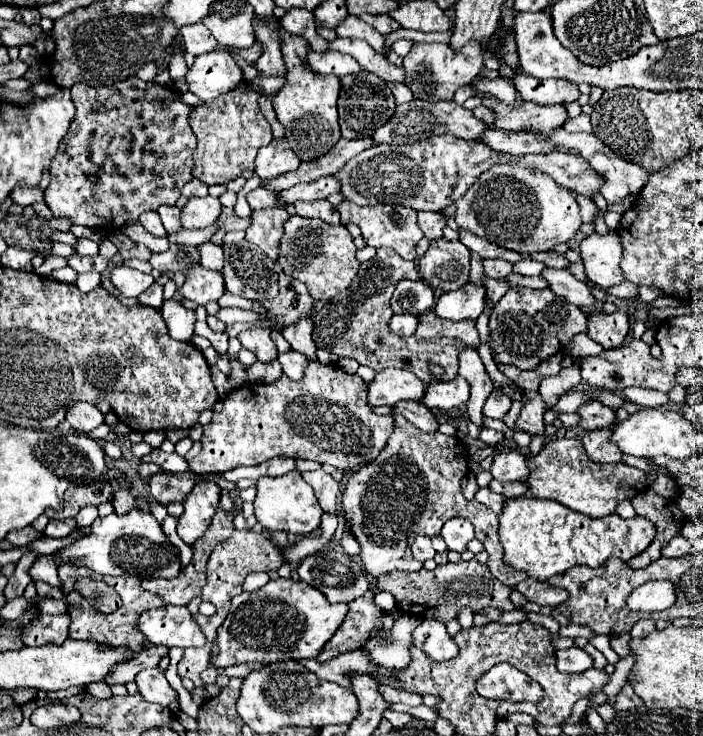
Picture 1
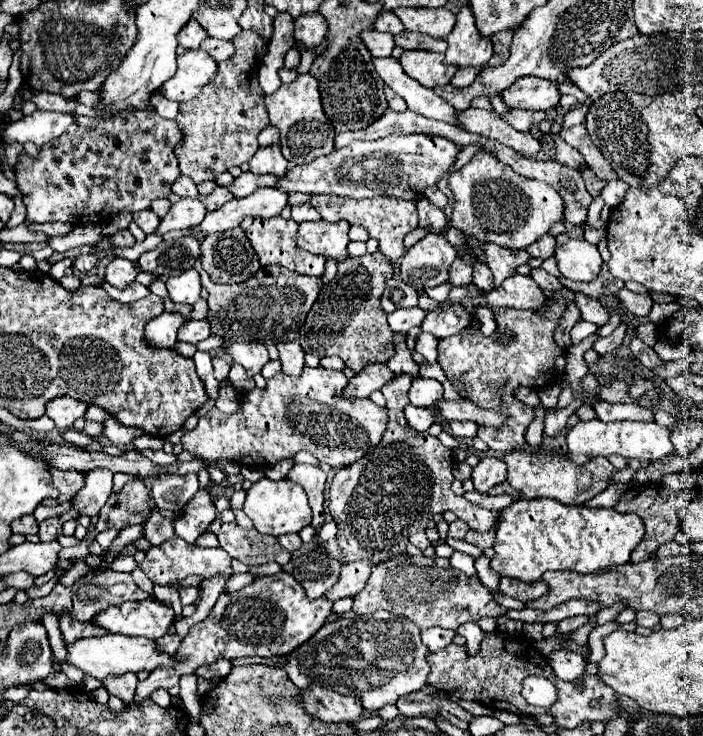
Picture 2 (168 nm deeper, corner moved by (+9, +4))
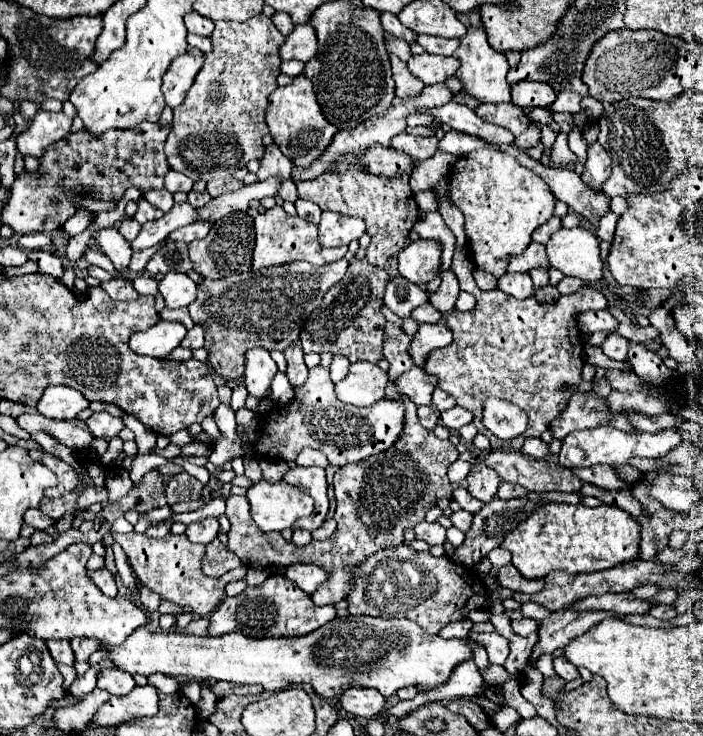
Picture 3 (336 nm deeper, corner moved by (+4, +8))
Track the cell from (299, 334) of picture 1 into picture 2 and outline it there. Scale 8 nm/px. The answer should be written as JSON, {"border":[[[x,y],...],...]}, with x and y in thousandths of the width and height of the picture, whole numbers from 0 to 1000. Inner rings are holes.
{"border":[[[397,466],[394,469],[397,482],[400,482],[400,496],[403,496],[403,507],[422,512],[428,507],[428,501],[434,499],[434,477],[428,474],[425,466]]]}

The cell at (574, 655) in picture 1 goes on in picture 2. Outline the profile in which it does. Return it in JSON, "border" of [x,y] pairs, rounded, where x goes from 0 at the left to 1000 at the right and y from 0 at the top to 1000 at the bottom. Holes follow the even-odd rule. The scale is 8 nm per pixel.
{"border":[[[789,885],[781,890],[778,901],[801,925],[815,925],[832,912],[832,895],[815,885]]]}

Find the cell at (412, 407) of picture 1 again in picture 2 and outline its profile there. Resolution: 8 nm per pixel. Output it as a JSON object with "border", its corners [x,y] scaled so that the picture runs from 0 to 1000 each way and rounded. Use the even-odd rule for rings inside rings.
{"border":[[[579,550],[576,553],[576,567],[582,572],[582,577],[590,583],[590,586],[607,586],[616,575],[616,564],[610,556],[602,556],[602,553],[590,553],[590,550]]]}

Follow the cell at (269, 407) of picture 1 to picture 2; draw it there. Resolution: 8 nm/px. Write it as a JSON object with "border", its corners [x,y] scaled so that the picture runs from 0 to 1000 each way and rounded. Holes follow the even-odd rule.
{"border":[[[434,499],[425,512],[411,512],[405,507],[394,507],[380,515],[380,529],[360,529],[346,537],[343,553],[331,564],[314,561],[303,553],[292,567],[283,569],[283,577],[257,594],[257,605],[263,613],[272,613],[280,621],[292,624],[326,624],[340,632],[388,632],[394,626],[417,621],[422,613],[442,615],[451,626],[465,629],[477,637],[499,632],[499,626],[514,624],[525,610],[539,605],[548,583],[550,583],[550,556],[533,550],[528,542],[514,545],[488,545],[479,534],[494,523],[494,512],[485,504],[462,501],[462,499]]]}

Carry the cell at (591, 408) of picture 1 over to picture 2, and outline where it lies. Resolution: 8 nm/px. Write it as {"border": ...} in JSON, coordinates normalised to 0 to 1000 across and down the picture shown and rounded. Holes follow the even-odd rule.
{"border":[[[852,548],[846,550],[849,569],[866,572],[929,572],[929,561],[909,550],[872,550],[872,548]]]}

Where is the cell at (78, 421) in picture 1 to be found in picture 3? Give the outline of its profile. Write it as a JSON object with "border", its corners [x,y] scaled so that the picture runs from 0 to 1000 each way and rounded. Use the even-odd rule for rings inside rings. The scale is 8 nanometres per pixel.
{"border":[[[68,526],[54,548],[54,558],[80,572],[102,572],[114,558],[125,553],[125,545],[117,534],[108,534],[97,526]]]}

